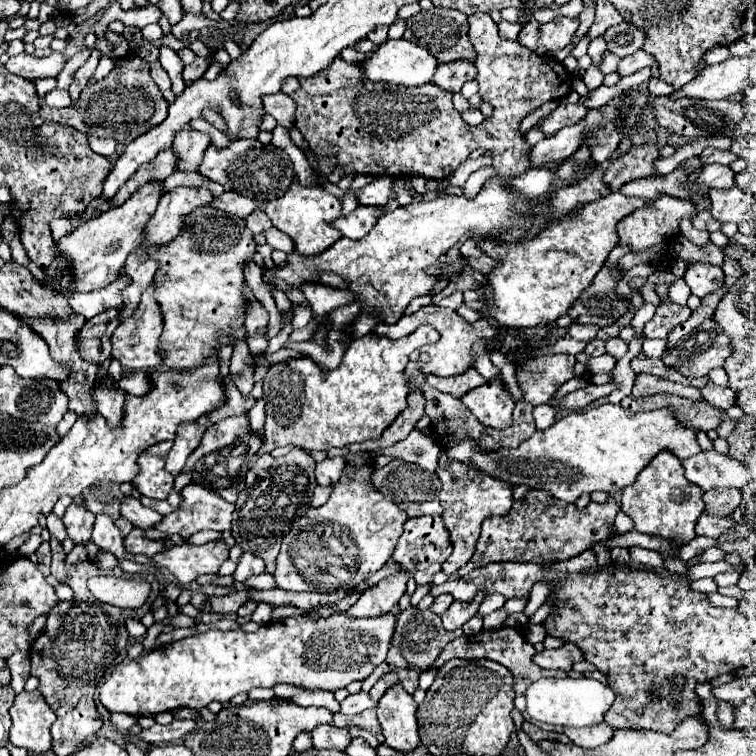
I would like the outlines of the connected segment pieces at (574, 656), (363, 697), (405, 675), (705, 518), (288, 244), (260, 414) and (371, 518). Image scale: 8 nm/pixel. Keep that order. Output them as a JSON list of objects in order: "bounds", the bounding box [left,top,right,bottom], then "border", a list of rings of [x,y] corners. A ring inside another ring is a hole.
[{"bounds":[534,644,584,670],"border":[[[564,644],[556,650],[544,650],[534,656],[534,662],[540,668],[550,668],[550,670],[572,670],[574,662],[584,660],[584,654],[574,646],[574,644]]]},{"bounds":[342,692,376,714],"border":[[[358,692],[358,694],[350,694],[342,704],[342,714],[358,714],[364,712],[368,708],[376,708],[376,704],[372,702],[372,698],[366,692]]]},{"bounds":[398,670,420,694],"border":[[[398,670],[400,684],[404,686],[404,690],[406,690],[408,694],[414,694],[414,690],[418,688],[418,676],[420,676],[418,670]]]},{"bounds":[698,512,736,538],"border":[[[706,512],[700,516],[698,522],[698,536],[710,536],[710,538],[718,538],[720,534],[724,534],[728,528],[734,528],[736,522],[732,518],[718,518],[718,516],[708,516]]]},{"bounds":[264,228,294,254],"border":[[[276,228],[266,230],[264,236],[266,236],[266,242],[268,242],[272,248],[276,248],[276,250],[284,250],[284,252],[288,252],[288,254],[294,250],[294,248],[292,248],[292,240],[290,240],[284,232],[278,232]]]},{"bounds":[248,400,264,432],"border":[[[258,400],[256,406],[248,412],[248,420],[250,420],[250,426],[256,428],[258,432],[264,428],[264,400]]]},{"bounds":[274,464,408,592],"border":[[[346,464],[340,480],[332,486],[328,502],[320,508],[310,508],[282,538],[274,572],[280,588],[292,592],[354,588],[386,564],[408,516],[372,486],[374,470],[374,464]]]}]

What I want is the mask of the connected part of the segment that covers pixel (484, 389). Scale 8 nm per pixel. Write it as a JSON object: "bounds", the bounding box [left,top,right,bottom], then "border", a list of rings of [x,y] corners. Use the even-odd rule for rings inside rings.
{"bounds":[462,380,514,428],"border":[[[488,380],[462,398],[468,410],[484,424],[492,428],[508,428],[512,424],[514,400],[512,394],[500,386],[500,380]]]}

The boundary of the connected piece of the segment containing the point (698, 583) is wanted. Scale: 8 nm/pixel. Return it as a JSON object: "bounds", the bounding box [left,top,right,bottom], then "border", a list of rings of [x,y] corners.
{"bounds":[690,578,716,594],"border":[[[712,578],[694,580],[694,582],[690,582],[690,590],[694,590],[694,592],[704,592],[704,594],[710,594],[710,592],[716,592],[716,582],[714,582]]]}

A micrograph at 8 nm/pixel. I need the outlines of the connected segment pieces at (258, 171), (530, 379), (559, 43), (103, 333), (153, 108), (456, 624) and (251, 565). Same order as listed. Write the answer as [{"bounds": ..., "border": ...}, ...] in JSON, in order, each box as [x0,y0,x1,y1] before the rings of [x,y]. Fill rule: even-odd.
[{"bounds":[200,140,294,202],"border":[[[234,140],[232,146],[224,150],[208,146],[200,164],[200,172],[210,180],[222,184],[226,190],[236,190],[248,198],[270,202],[290,188],[294,166],[282,148],[276,148],[272,144],[264,146],[258,140]]]},{"bounds":[518,354,576,406],"border":[[[550,354],[530,360],[518,368],[518,384],[524,390],[524,400],[532,406],[550,402],[564,382],[574,376],[576,358],[568,354]]]},{"bounds":[538,16,578,52],"border":[[[560,16],[548,24],[542,24],[542,36],[538,40],[538,44],[546,50],[546,52],[556,52],[556,50],[564,50],[570,42],[572,36],[578,28],[578,18],[566,18]]]},{"bounds":[78,310,118,364],"border":[[[116,310],[98,314],[98,316],[90,318],[90,320],[86,320],[84,328],[80,328],[80,332],[78,332],[78,352],[80,352],[82,360],[94,362],[94,364],[102,364],[104,360],[108,360],[110,358],[110,344],[108,344],[108,340],[112,338],[116,326],[118,326],[118,312]]]},{"bounds":[42,56,168,142],"border":[[[132,56],[118,70],[112,70],[104,80],[96,82],[94,86],[86,86],[80,94],[78,104],[70,108],[42,108],[42,118],[46,122],[56,122],[62,126],[76,128],[84,134],[92,136],[110,136],[116,142],[132,142],[134,138],[146,134],[150,128],[164,122],[168,112],[168,102],[164,100],[162,92],[154,84],[148,72],[148,62],[138,56]],[[112,94],[120,96],[112,96]],[[118,98],[118,100],[116,100]]]},{"bounds":[442,592,484,630],"border":[[[478,592],[478,596],[474,596],[474,600],[470,602],[452,602],[450,608],[442,614],[444,628],[446,630],[462,628],[478,612],[478,606],[482,600],[484,600],[484,592]]]},{"bounds":[234,552,264,582],"border":[[[244,552],[242,558],[240,558],[240,564],[238,564],[236,572],[234,572],[234,580],[236,582],[244,582],[246,578],[262,574],[262,572],[264,572],[264,562],[260,558],[256,558],[254,554]]]}]

